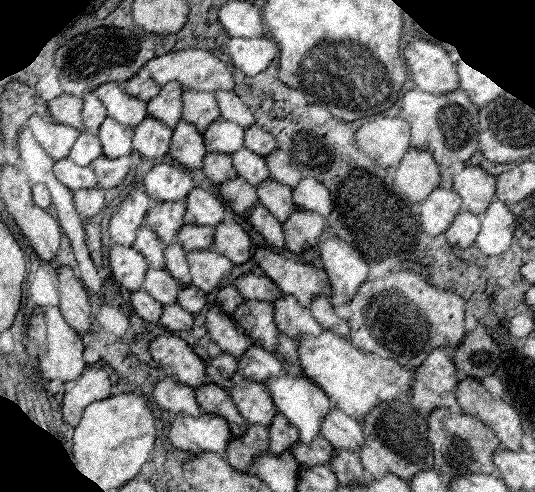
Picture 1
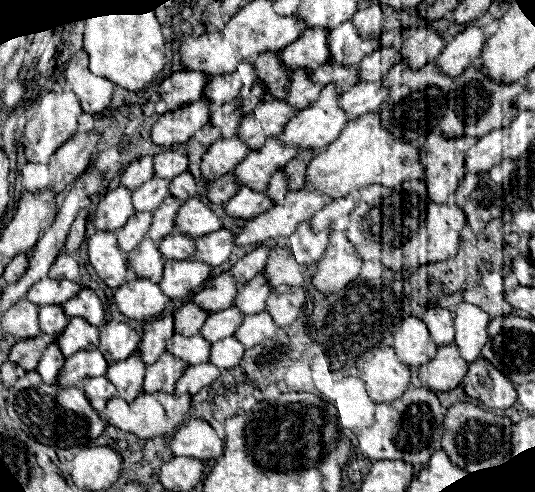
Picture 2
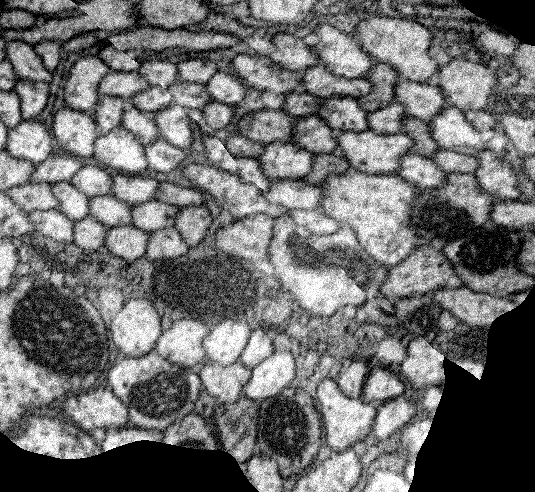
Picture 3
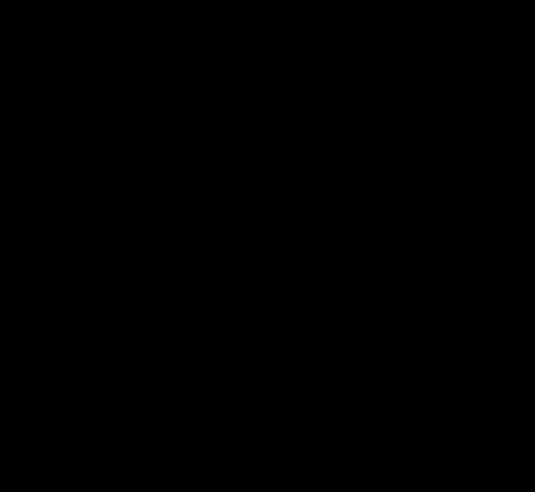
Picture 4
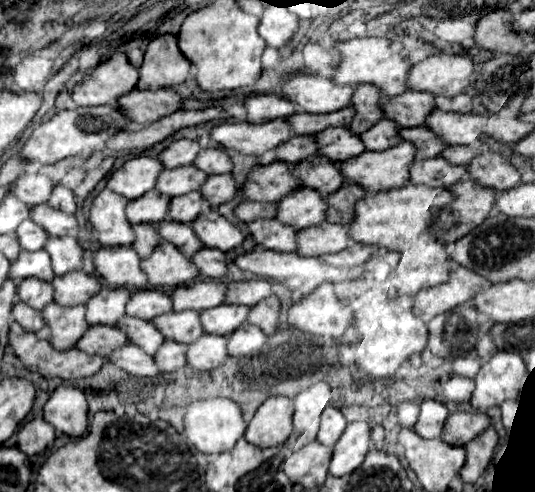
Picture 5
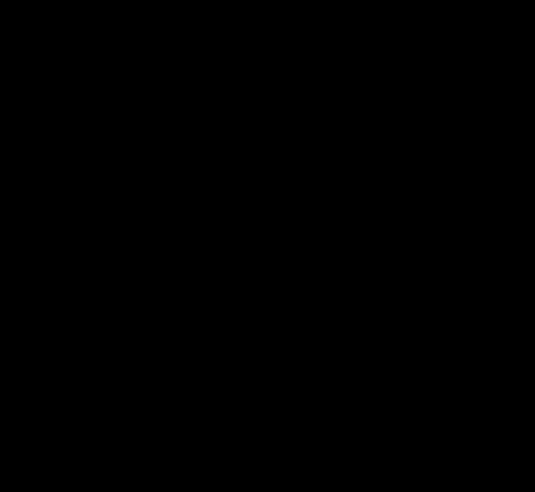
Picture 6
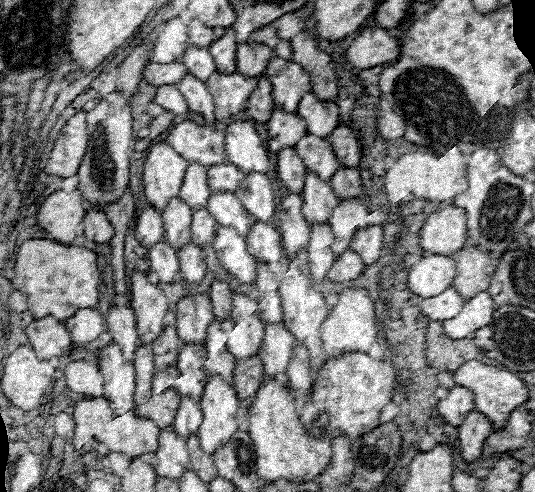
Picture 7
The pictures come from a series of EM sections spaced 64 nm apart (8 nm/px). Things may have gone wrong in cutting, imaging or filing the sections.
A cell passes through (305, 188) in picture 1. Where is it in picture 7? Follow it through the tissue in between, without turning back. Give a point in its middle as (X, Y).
(367, 241)

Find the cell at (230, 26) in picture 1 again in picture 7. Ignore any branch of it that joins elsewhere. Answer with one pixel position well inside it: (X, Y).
(391, 13)

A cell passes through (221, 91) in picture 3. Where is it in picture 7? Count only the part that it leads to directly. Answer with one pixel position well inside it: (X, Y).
(165, 264)

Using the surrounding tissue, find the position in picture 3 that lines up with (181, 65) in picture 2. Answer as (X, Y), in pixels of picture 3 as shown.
(301, 33)

